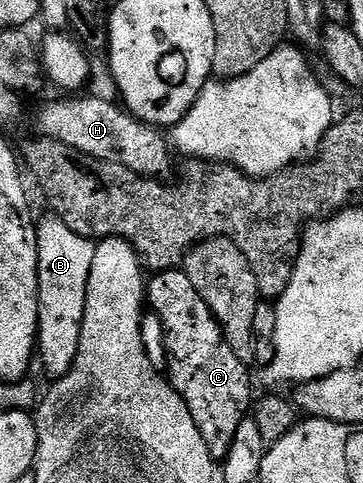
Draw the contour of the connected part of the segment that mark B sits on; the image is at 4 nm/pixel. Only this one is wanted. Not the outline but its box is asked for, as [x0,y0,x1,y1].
[36,214,96,381]

